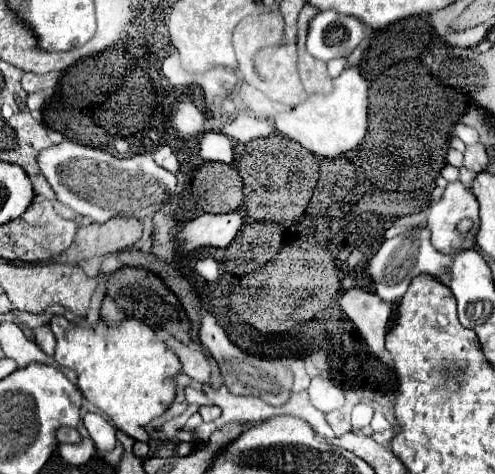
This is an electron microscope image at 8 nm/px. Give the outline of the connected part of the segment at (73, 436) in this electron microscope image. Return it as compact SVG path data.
M59 428L55 436L57 436L59 444L75 444L75 442L81 440L81 436L75 428Z

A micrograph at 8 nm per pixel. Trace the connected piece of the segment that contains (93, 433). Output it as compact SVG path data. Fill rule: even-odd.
M85 414L83 424L85 424L91 440L95 442L95 448L99 454L111 452L115 448L115 442L117 442L115 428L105 418L101 418L99 414Z

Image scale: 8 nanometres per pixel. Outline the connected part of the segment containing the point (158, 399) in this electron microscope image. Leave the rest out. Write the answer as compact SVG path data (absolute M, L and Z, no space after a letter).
M55 316L49 328L57 340L55 360L79 374L77 386L83 396L107 414L117 430L133 440L147 442L145 424L159 418L175 400L177 384L173 376L181 372L177 354L157 338L153 328L137 318L125 318L115 328L99 318L95 326L81 328L63 316Z

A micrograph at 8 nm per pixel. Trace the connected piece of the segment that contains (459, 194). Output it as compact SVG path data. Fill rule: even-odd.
M451 182L447 184L443 196L439 202L435 202L429 210L429 220L427 220L427 228L431 230L431 242L433 246L439 250L439 252L445 252L445 254L453 254L453 252L459 252L459 250L467 250L467 248L477 248L475 244L475 232L477 232L477 226L479 226L479 216L477 216L477 198L469 192L469 188L465 188L461 182ZM463 218L469 218L473 220L473 228L467 230L467 232L461 232L457 226Z

